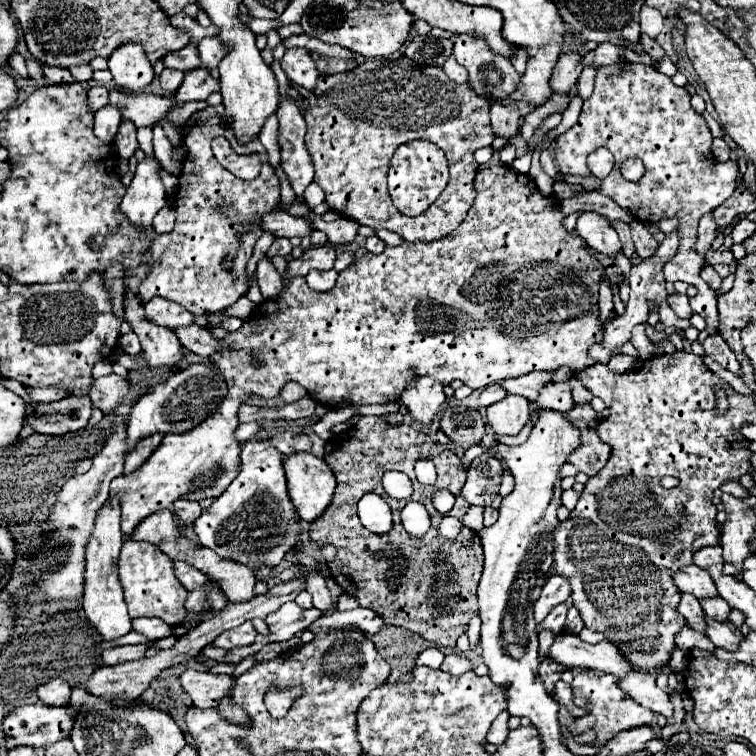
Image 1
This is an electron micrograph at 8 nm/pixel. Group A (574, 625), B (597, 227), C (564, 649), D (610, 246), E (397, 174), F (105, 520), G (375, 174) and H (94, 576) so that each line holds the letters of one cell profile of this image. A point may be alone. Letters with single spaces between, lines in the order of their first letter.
A
B D
C
E
F H
G

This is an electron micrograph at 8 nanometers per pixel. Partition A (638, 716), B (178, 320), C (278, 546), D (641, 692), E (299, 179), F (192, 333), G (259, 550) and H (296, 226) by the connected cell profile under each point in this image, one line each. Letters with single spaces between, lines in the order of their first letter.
A
B
C G
D
E
F
H

